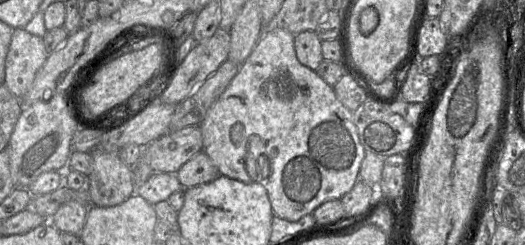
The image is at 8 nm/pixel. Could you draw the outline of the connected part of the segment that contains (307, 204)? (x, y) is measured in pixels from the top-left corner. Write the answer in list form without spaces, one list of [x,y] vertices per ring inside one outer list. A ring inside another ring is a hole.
[[[263,27],[263,34],[256,43],[255,47],[253,48],[251,54],[248,56],[248,58],[240,65],[239,70],[235,77],[232,79],[228,87],[225,89],[225,91],[220,95],[220,97],[216,100],[216,102],[211,106],[211,108],[208,110],[204,120],[201,122],[199,125],[201,132],[202,132],[202,137],[203,137],[203,152],[205,152],[214,165],[217,167],[220,175],[241,181],[246,184],[253,184],[253,183],[259,183],[263,186],[265,186],[267,193],[268,193],[268,198],[270,200],[270,204],[273,210],[273,215],[277,216],[281,219],[291,221],[291,222],[296,222],[300,220],[302,217],[312,214],[313,211],[319,207],[321,204],[330,201],[330,200],[335,200],[335,199],[341,199],[346,193],[348,193],[356,184],[356,182],[359,180],[359,170],[361,167],[361,163],[366,155],[366,151],[364,150],[363,146],[361,145],[358,137],[358,131],[355,126],[355,124],[352,122],[352,111],[347,109],[336,97],[336,94],[334,92],[334,89],[332,86],[328,85],[325,81],[323,81],[315,71],[309,69],[308,67],[302,65],[296,57],[295,54],[295,49],[294,49],[294,35],[290,33],[289,31],[285,29],[275,29],[270,32],[264,32],[264,27]]]

